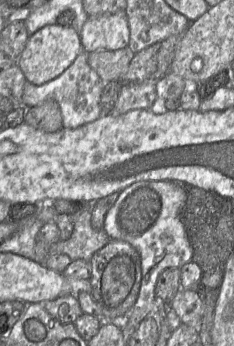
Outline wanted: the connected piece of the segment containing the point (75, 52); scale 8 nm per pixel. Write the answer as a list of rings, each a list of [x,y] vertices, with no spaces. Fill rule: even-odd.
[[[47,25],[29,36],[25,48],[16,60],[26,80],[34,85],[42,85],[61,75],[84,52],[79,34],[69,26]]]

